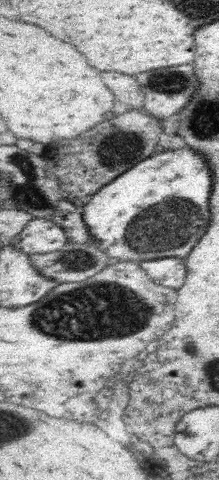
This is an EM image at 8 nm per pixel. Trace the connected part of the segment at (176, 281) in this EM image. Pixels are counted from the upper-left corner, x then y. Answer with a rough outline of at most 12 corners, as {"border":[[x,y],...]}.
{"border":[[179,257],[140,260],[156,283],[175,290],[188,275]]}

